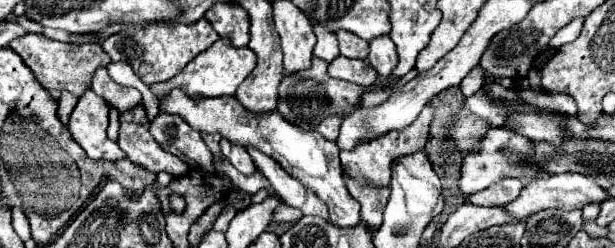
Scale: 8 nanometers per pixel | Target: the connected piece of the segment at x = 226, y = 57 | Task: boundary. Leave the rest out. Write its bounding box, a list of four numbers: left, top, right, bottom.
[152,39,256,97]

